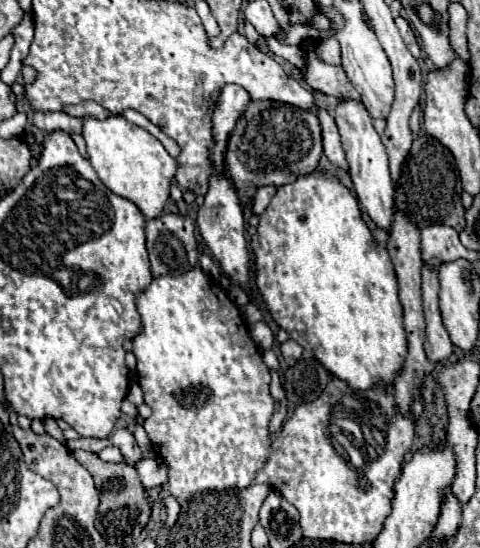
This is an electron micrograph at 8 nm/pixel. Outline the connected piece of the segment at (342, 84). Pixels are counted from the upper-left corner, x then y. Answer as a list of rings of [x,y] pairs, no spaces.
[[[314,45],[306,49],[306,65],[308,65],[306,81],[312,89],[332,95],[336,99],[342,99],[342,97],[358,99],[360,97],[358,91],[352,85],[348,85],[348,77],[344,75],[342,67],[326,65],[314,55]]]

